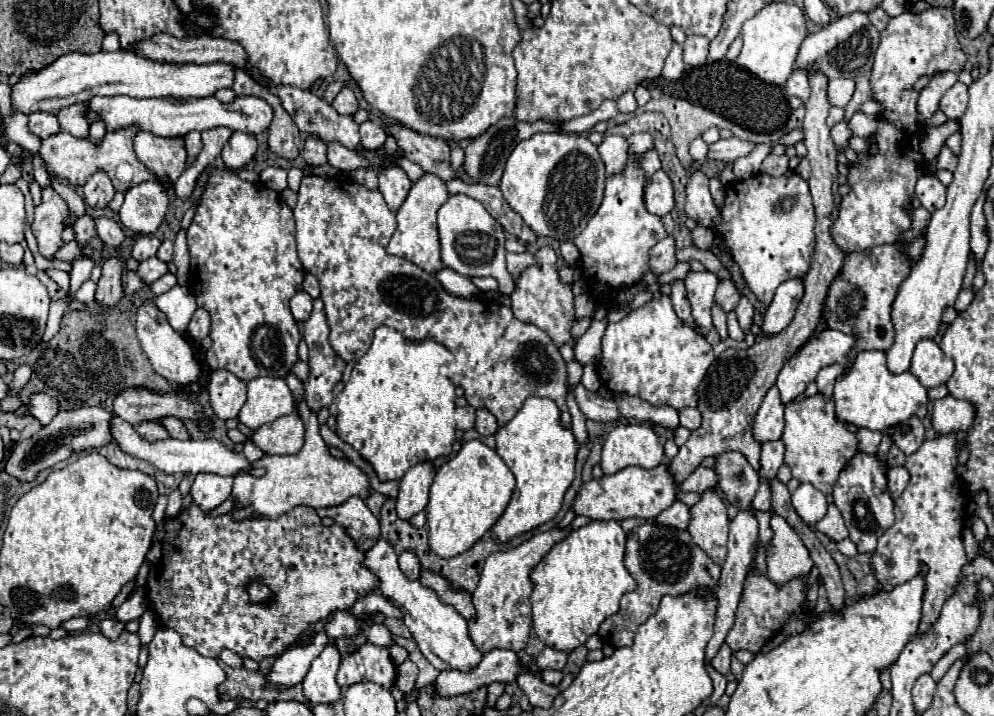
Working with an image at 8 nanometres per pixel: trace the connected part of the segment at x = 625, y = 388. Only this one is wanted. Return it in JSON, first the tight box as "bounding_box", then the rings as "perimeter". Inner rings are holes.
{"bounding_box":[598,297,714,411],"perimeter":[[[656,297],[622,321],[610,323],[602,339],[598,375],[614,393],[640,397],[650,405],[670,405],[676,411],[698,405],[698,387],[714,361],[710,343],[678,319],[670,297]]]}

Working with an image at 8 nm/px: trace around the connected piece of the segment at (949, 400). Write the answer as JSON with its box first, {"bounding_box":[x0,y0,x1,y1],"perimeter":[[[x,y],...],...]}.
{"bounding_box":[932,395,974,435],"perimeter":[[[952,395],[934,401],[932,427],[936,435],[968,431],[972,421],[974,421],[974,409],[968,401],[954,399]]]}

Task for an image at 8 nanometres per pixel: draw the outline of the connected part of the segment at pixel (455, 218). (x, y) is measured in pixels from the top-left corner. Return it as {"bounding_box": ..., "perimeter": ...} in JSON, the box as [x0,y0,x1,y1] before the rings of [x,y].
{"bounding_box":[438,195,514,295],"perimeter":[[[450,195],[448,201],[438,209],[438,237],[442,263],[466,277],[494,277],[498,291],[510,295],[514,291],[514,277],[506,271],[506,249],[504,229],[492,219],[484,205],[468,195]]]}

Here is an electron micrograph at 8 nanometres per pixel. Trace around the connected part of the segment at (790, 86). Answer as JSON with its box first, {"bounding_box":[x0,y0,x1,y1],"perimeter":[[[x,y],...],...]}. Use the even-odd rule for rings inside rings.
{"bounding_box":[786,69,810,101],"perimeter":[[[794,69],[790,79],[786,81],[786,93],[790,97],[800,97],[802,101],[808,99],[808,93],[810,93],[810,85],[808,85],[808,75],[800,69]]]}

